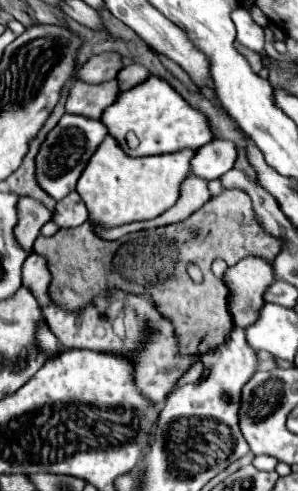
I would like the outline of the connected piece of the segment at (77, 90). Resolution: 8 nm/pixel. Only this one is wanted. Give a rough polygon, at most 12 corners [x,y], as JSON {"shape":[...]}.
{"shape":[[116,79],[76,81],[66,113],[100,119],[118,101]]}

